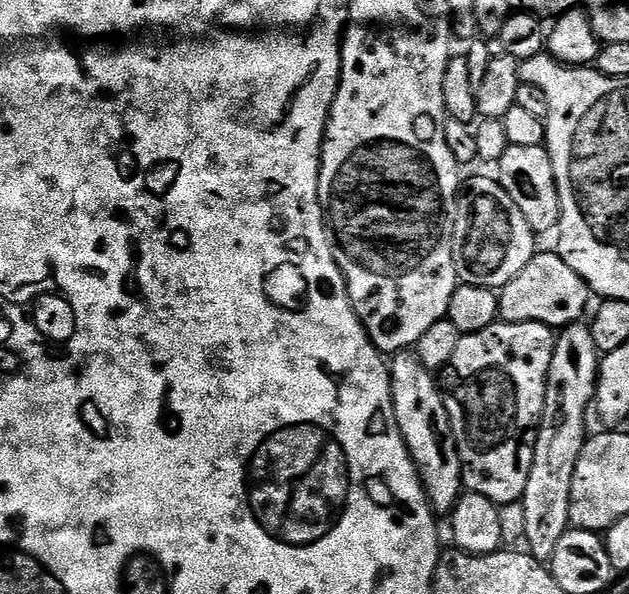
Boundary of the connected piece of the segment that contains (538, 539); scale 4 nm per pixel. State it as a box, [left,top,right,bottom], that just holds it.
[522,323,601,563]

